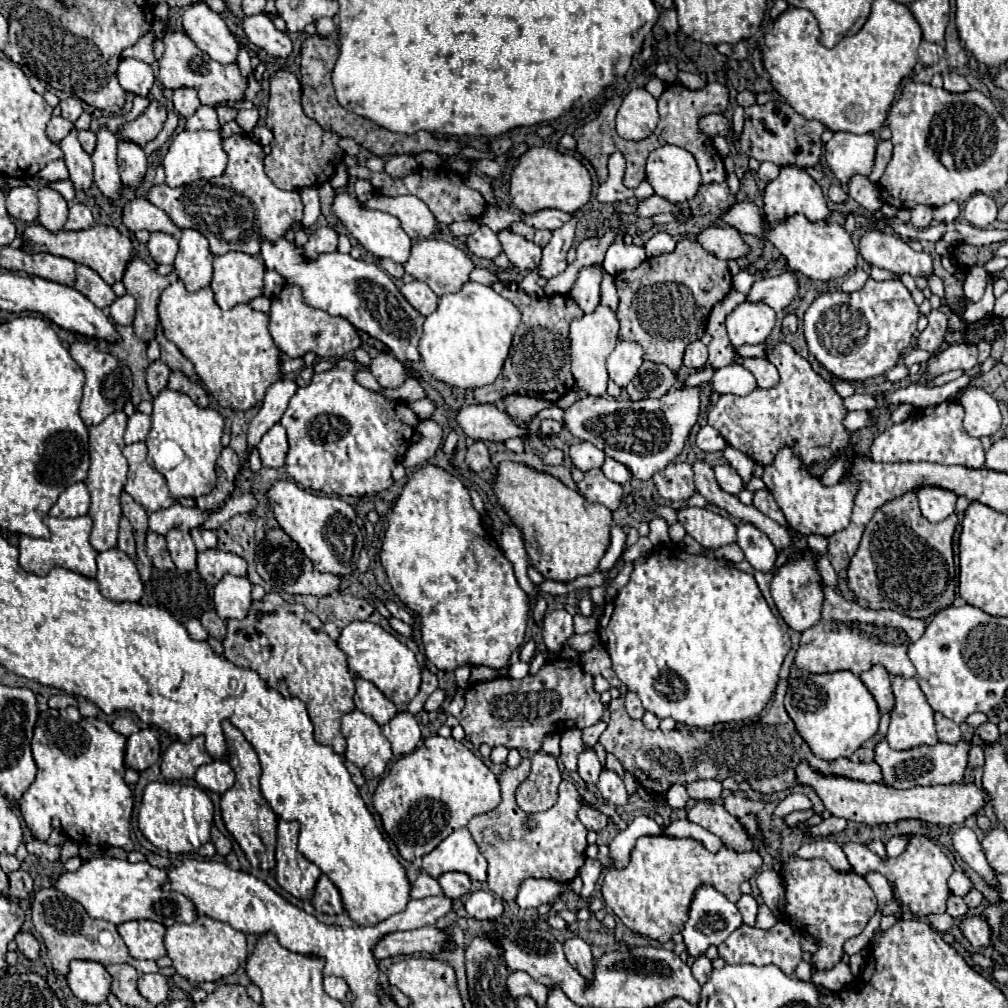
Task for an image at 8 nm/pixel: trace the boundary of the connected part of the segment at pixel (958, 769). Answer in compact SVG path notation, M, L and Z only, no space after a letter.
M886 740L874 746L874 762L882 770L882 784L890 788L914 788L914 786L932 786L932 784L960 784L960 776L968 762L968 748L964 740L958 744L942 744L936 746L920 746L912 750L892 750Z

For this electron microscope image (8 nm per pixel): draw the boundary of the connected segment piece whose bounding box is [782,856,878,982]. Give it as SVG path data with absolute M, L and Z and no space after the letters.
M790 856L784 862L784 888L784 920L818 942L818 956L812 956L810 962L802 960L796 968L798 980L810 982L814 970L830 970L842 960L844 942L858 936L866 928L868 920L876 914L876 896L862 876L854 872L836 872L826 860L802 860L796 856Z

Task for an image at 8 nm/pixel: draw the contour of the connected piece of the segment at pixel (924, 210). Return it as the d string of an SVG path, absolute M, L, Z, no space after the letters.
M916 206L912 210L912 226L916 228L928 228L932 224L932 208L930 206Z

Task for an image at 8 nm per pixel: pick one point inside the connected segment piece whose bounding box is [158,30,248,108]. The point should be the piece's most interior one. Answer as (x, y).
(183, 64)

